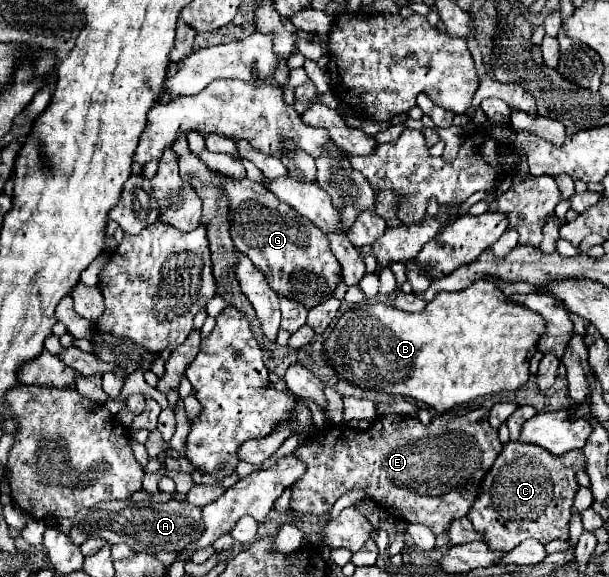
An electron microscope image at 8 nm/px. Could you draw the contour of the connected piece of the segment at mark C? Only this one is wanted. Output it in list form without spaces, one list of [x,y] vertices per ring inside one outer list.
[[[508,441],[490,467],[490,473],[482,479],[480,493],[468,513],[468,519],[490,549],[498,551],[510,551],[524,539],[536,539],[542,545],[552,539],[566,539],[570,507],[578,489],[576,471],[582,467],[582,451],[570,451],[554,457],[538,445]]]

